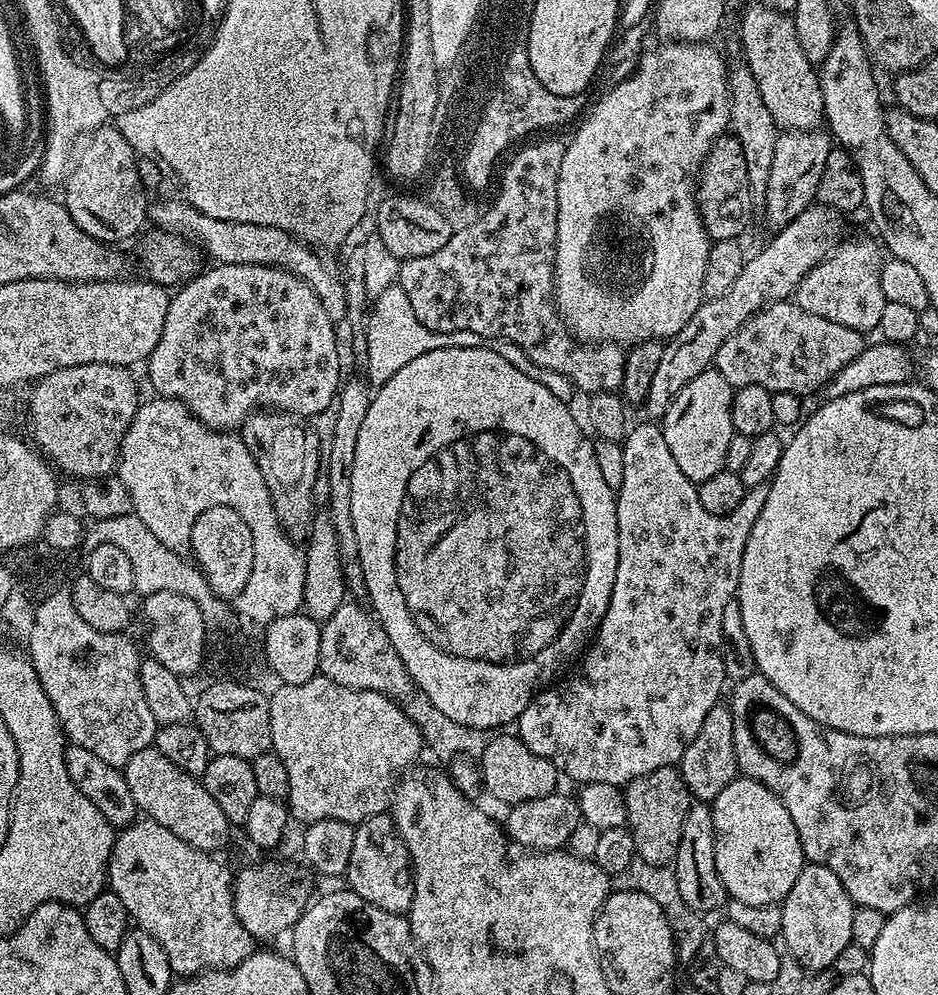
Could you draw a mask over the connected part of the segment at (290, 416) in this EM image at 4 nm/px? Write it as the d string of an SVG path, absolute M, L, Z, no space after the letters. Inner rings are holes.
M257 410L244 421L238 435L243 440L246 450L254 454L254 462L258 462L258 470L262 470L262 478L270 490L272 505L276 517L280 519L285 531L295 537L303 537L307 533L314 515L312 508L312 487L316 484L316 475L322 472L322 440L316 437L309 421L293 412L283 410Z

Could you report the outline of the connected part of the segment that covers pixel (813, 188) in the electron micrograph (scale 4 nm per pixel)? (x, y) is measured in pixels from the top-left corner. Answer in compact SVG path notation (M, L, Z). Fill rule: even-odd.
M784 130L777 135L774 162L770 165L770 182L766 186L762 209L764 220L772 230L784 228L794 222L794 218L798 218L802 210L812 207L818 190L818 178L822 178L822 166L826 166L826 154L830 154L832 147L833 141L824 130Z

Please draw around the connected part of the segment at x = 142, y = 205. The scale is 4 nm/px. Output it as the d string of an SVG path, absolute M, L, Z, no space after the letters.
M115 126L98 128L84 142L84 149L77 156L75 153L74 163L63 181L62 203L86 234L116 246L119 240L128 240L136 231L139 233L150 216L149 193L138 178L138 154Z

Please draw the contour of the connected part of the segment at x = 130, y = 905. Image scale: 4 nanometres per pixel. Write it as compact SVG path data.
M140 818L135 824L119 829L108 863L107 887L126 906L131 923L150 934L166 950L173 973L177 977L199 976L201 972L233 968L245 960L254 950L254 941L238 922L232 906L233 873L227 872L216 861L215 855L195 849L181 838L160 826L158 822Z

